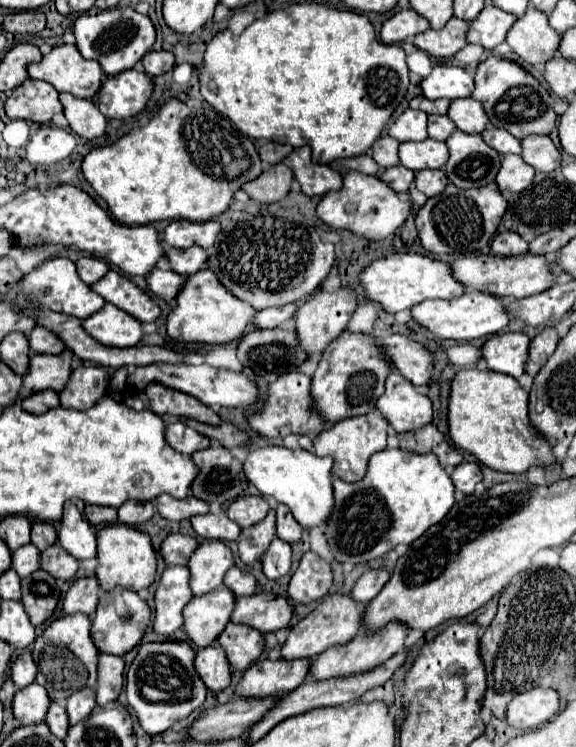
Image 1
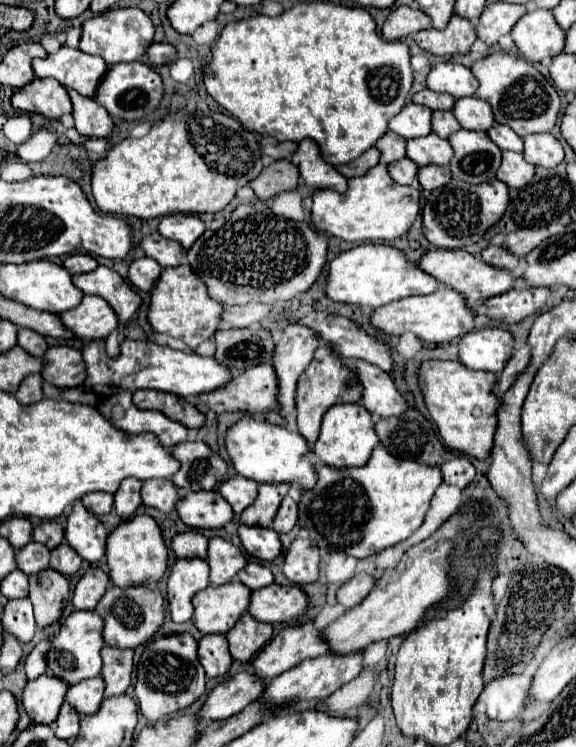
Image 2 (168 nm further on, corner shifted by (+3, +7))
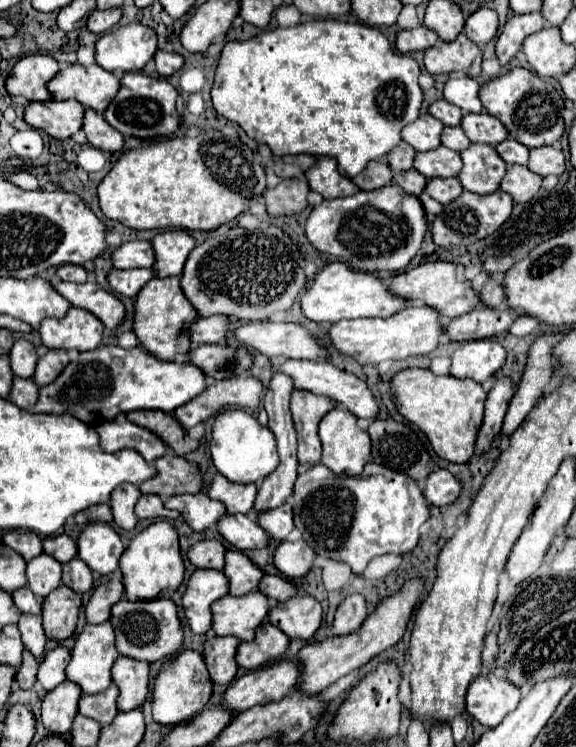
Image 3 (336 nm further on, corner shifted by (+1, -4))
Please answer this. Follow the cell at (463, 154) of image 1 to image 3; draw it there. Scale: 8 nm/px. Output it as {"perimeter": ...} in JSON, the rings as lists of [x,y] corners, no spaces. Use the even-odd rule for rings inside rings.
{"perimeter":[[[470,144],[460,152],[460,156],[464,166],[458,174],[458,180],[462,182],[464,190],[474,194],[492,194],[500,188],[506,164],[500,160],[494,146]]]}

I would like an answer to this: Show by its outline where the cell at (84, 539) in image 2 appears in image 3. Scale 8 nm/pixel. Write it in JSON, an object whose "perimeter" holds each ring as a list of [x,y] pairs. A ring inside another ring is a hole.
{"perimeter":[[[88,524],[78,536],[78,558],[82,558],[92,572],[110,574],[118,568],[118,558],[124,552],[120,536],[110,524]]]}

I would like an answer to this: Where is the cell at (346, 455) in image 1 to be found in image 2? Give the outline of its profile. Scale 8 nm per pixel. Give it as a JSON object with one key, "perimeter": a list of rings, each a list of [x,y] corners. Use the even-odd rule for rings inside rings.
{"perimeter":[[[338,403],[324,413],[322,429],[314,445],[314,453],[322,463],[332,467],[360,467],[368,461],[376,445],[378,445],[378,435],[374,431],[370,413],[360,403]]]}

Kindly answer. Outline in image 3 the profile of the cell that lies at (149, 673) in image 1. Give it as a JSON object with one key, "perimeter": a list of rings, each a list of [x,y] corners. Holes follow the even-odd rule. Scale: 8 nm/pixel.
{"perimeter":[[[180,650],[174,660],[168,660],[164,668],[160,668],[154,690],[152,690],[152,716],[162,726],[176,726],[190,716],[198,714],[212,694],[212,682],[204,666],[204,658],[196,650]]]}

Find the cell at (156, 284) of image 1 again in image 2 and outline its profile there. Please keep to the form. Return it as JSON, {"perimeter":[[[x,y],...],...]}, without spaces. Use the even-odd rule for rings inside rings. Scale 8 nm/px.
{"perimeter":[[[140,257],[130,263],[128,279],[140,291],[150,291],[156,277],[160,275],[160,271],[162,271],[162,267],[158,265],[158,261],[152,261],[150,257]]]}

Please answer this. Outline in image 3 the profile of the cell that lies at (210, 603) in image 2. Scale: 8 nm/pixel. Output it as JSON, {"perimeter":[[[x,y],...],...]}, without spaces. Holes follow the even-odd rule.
{"perimeter":[[[254,590],[246,596],[226,594],[212,606],[212,634],[234,636],[238,640],[252,640],[256,626],[260,626],[268,614],[268,598]]]}

